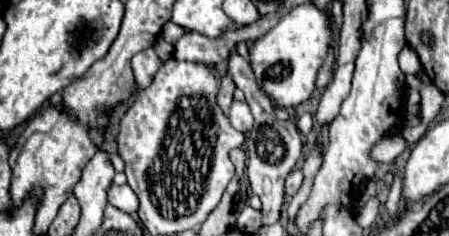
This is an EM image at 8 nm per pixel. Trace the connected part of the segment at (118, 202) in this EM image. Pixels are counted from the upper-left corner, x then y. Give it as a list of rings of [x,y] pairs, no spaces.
[[[112,185],[108,191],[108,201],[110,201],[110,205],[114,205],[116,209],[120,209],[128,215],[136,215],[138,205],[140,205],[140,201],[138,201],[136,193],[130,189],[130,185],[122,185],[122,187]]]

